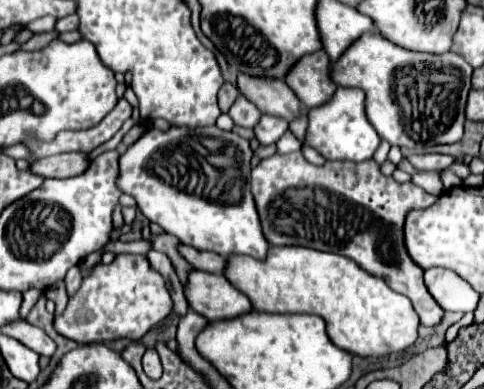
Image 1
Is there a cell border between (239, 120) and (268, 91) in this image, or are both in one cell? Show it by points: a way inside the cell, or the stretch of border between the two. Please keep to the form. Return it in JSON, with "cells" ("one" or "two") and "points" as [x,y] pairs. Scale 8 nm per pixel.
{"cells":"two","points":[[240,94],[246,96],[246,98],[249,98],[263,112],[263,114]]}

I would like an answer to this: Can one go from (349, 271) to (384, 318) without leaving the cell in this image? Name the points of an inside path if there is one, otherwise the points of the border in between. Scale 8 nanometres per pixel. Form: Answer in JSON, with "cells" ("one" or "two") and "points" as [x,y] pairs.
{"cells":"one","points":[[354,282],[354,299],[374,322]]}

